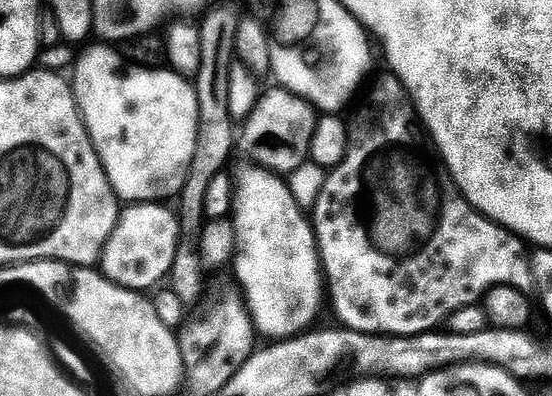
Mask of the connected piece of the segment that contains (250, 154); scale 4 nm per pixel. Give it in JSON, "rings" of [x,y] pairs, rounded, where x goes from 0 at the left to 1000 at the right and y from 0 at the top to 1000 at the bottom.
{"rings":[[[498,215],[493,230],[478,227],[453,293],[437,311],[440,333],[429,341],[431,389],[442,391],[449,414],[478,422],[482,432],[496,434],[507,447],[525,447],[547,412],[558,409],[563,389],[563,338],[571,331],[574,283],[571,268],[558,250],[533,240],[527,230]]]}

